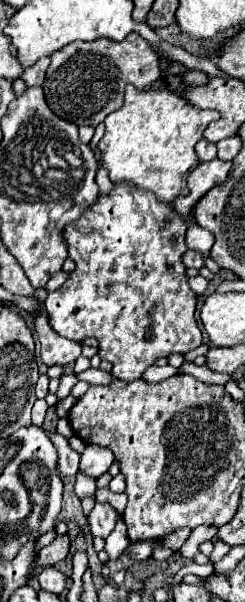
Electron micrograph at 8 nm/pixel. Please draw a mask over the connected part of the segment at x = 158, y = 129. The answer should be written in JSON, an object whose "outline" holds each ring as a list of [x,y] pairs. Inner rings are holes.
{"outline":[[[126,85],[124,105],[104,119],[106,133],[98,143],[110,179],[114,183],[130,181],[168,203],[180,195],[188,195],[186,177],[200,163],[194,145],[202,139],[208,123],[218,117],[218,111],[198,109],[174,89],[160,87],[138,91],[134,85]]]}

